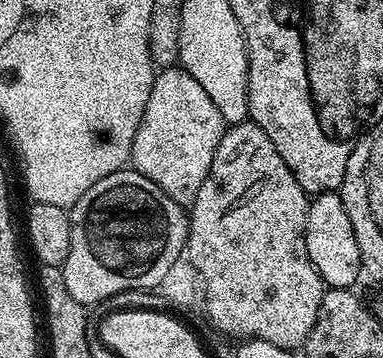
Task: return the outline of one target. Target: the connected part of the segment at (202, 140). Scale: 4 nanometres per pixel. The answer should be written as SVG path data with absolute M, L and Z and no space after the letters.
M165 68L153 77L151 94L139 122L133 143L132 167L139 174L151 178L167 198L182 206L191 206L199 186L211 170L215 150L226 130L219 106L211 102L207 90L185 73L184 68Z

